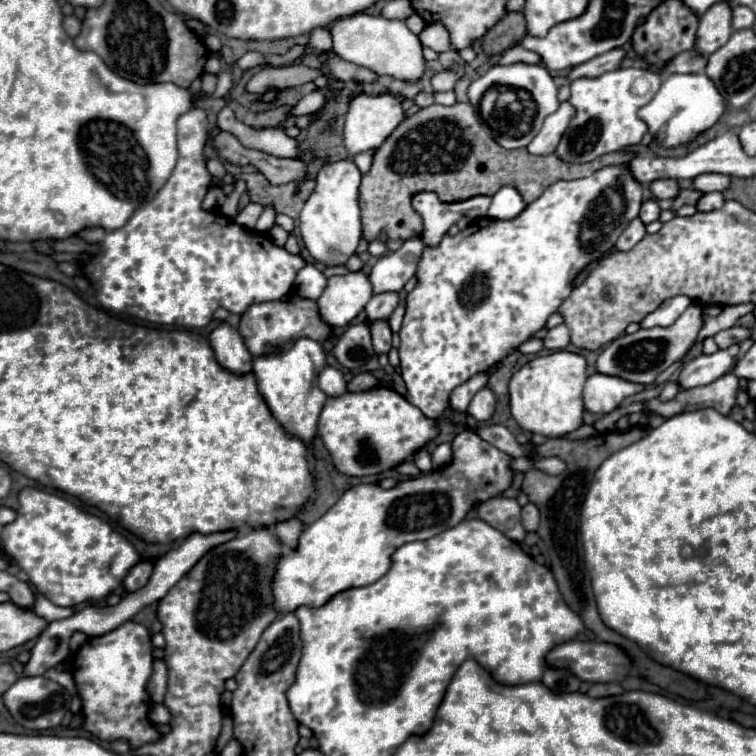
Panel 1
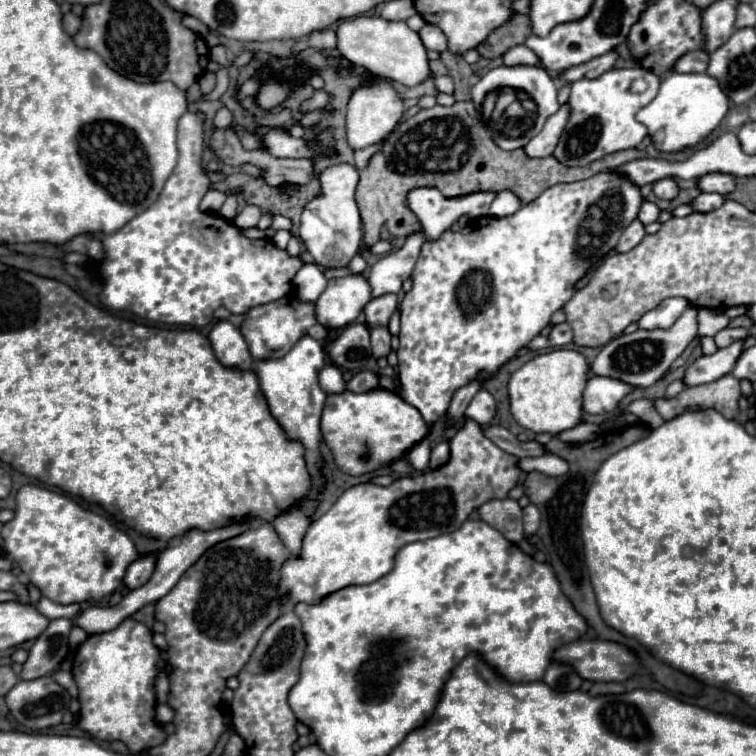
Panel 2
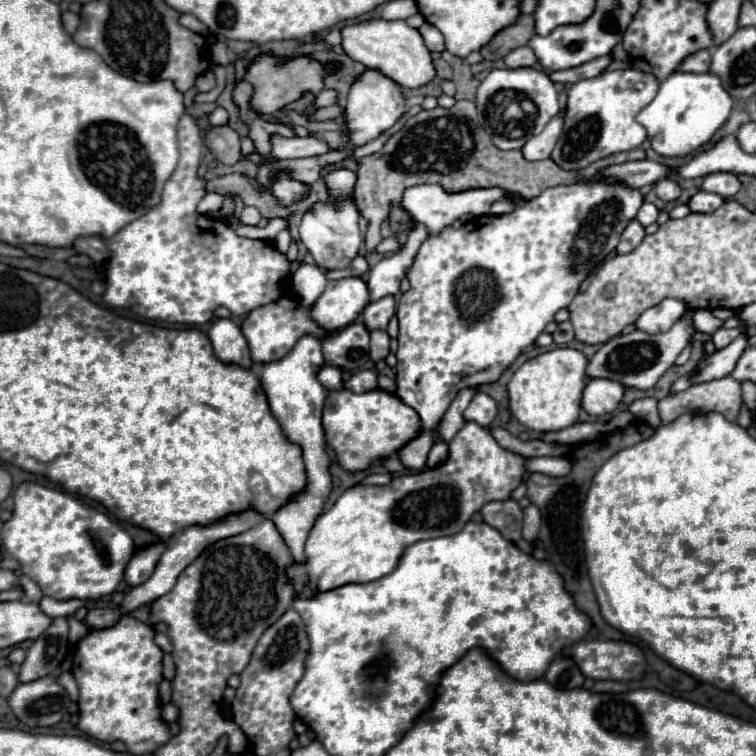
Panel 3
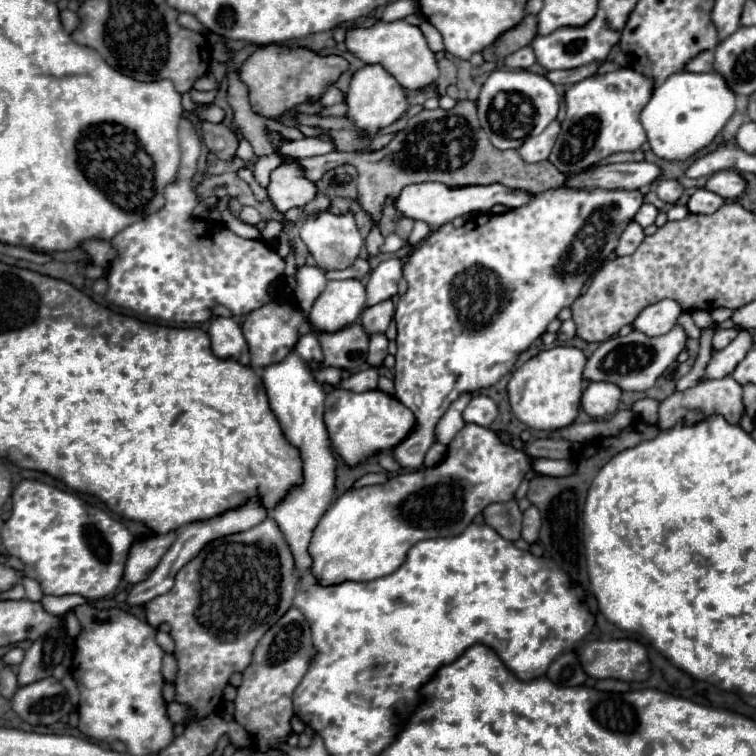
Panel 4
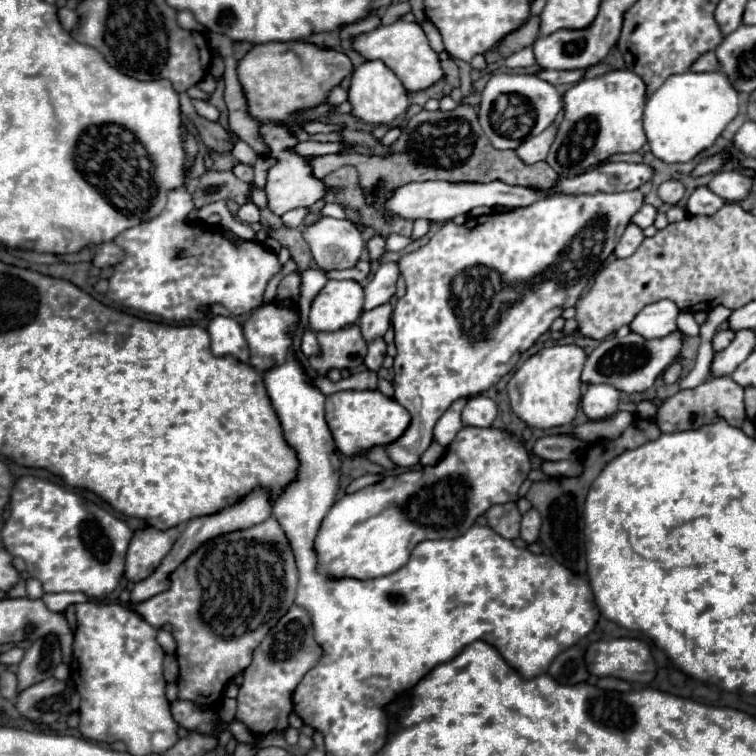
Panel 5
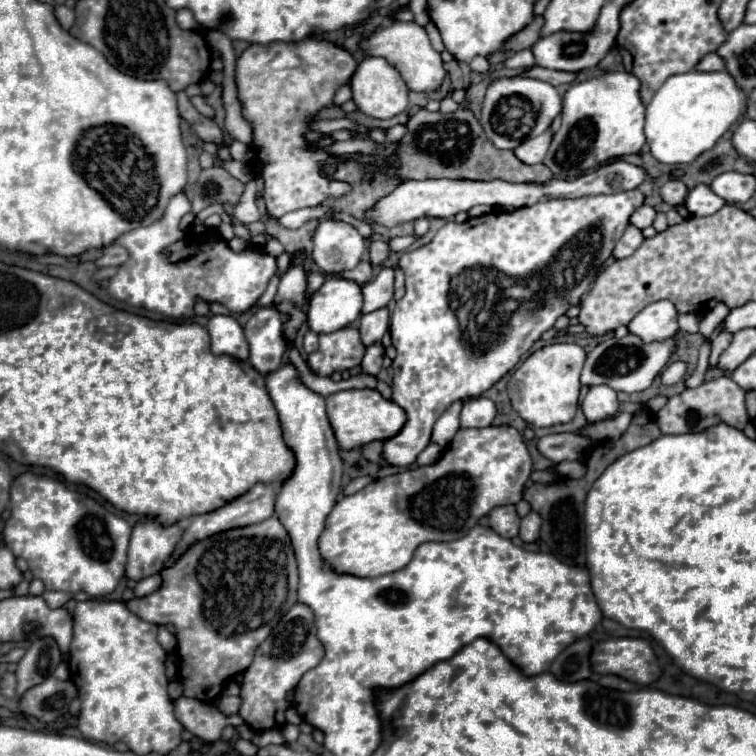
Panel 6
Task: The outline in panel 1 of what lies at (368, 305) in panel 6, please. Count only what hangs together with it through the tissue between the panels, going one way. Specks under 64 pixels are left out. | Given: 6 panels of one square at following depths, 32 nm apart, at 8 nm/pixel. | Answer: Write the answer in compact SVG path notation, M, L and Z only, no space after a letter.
M414 236L414 238L408 238L400 250L382 256L372 266L372 272L368 276L372 282L374 294L400 292L404 284L414 276L422 248L424 248L422 238Z

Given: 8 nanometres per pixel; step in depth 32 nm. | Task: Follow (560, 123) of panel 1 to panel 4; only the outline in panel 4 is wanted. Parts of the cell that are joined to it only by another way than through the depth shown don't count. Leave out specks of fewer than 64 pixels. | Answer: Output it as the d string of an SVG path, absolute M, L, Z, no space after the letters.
M554 120L542 134L526 138L526 142L518 148L520 158L530 164L546 160L550 154L550 146L554 146L554 138L558 136L558 130L560 130L560 124L558 120Z

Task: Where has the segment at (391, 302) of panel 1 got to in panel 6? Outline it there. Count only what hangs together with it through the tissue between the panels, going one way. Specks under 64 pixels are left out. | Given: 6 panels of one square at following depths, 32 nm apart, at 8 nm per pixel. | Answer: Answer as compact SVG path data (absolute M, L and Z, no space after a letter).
M388 308L374 310L374 314L364 314L360 318L360 338L364 346L372 346L382 340L382 336L388 332L390 314Z

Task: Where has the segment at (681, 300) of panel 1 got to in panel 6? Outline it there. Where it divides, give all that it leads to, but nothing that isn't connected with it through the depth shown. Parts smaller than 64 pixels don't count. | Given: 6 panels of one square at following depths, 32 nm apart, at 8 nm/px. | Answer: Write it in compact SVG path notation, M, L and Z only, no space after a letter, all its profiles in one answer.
M652 302L630 320L628 332L642 342L664 342L678 332L678 312L672 302Z

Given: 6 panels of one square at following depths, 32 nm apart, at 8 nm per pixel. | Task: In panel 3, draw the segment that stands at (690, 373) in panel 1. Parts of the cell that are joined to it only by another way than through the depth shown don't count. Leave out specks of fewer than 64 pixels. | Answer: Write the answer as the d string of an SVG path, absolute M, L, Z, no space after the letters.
M740 334L734 342L730 342L722 350L716 350L714 354L708 356L706 362L702 362L698 366L694 382L696 384L708 382L708 380L716 380L716 378L724 378L724 376L732 374L732 370L736 368L738 360L742 358L746 348L748 348L748 334Z

